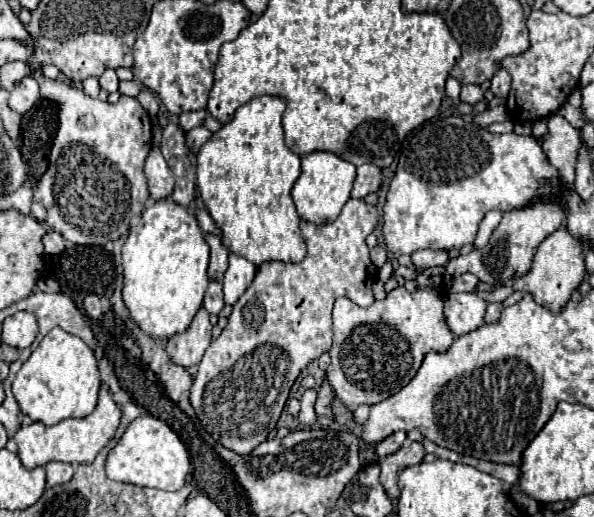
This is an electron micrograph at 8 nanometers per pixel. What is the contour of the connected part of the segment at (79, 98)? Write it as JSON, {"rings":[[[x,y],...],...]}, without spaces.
{"rings":[[[42,68],[30,72],[30,76],[40,84],[40,96],[54,102],[58,108],[58,130],[54,134],[48,170],[34,190],[34,200],[48,210],[46,224],[72,244],[102,246],[110,240],[118,240],[128,232],[132,218],[140,216],[144,202],[150,196],[144,178],[144,160],[152,147],[151,118],[148,118],[146,110],[136,98],[120,96],[116,104],[110,104],[98,98],[90,98],[82,90],[68,86],[62,80],[46,78],[42,74]]]}

